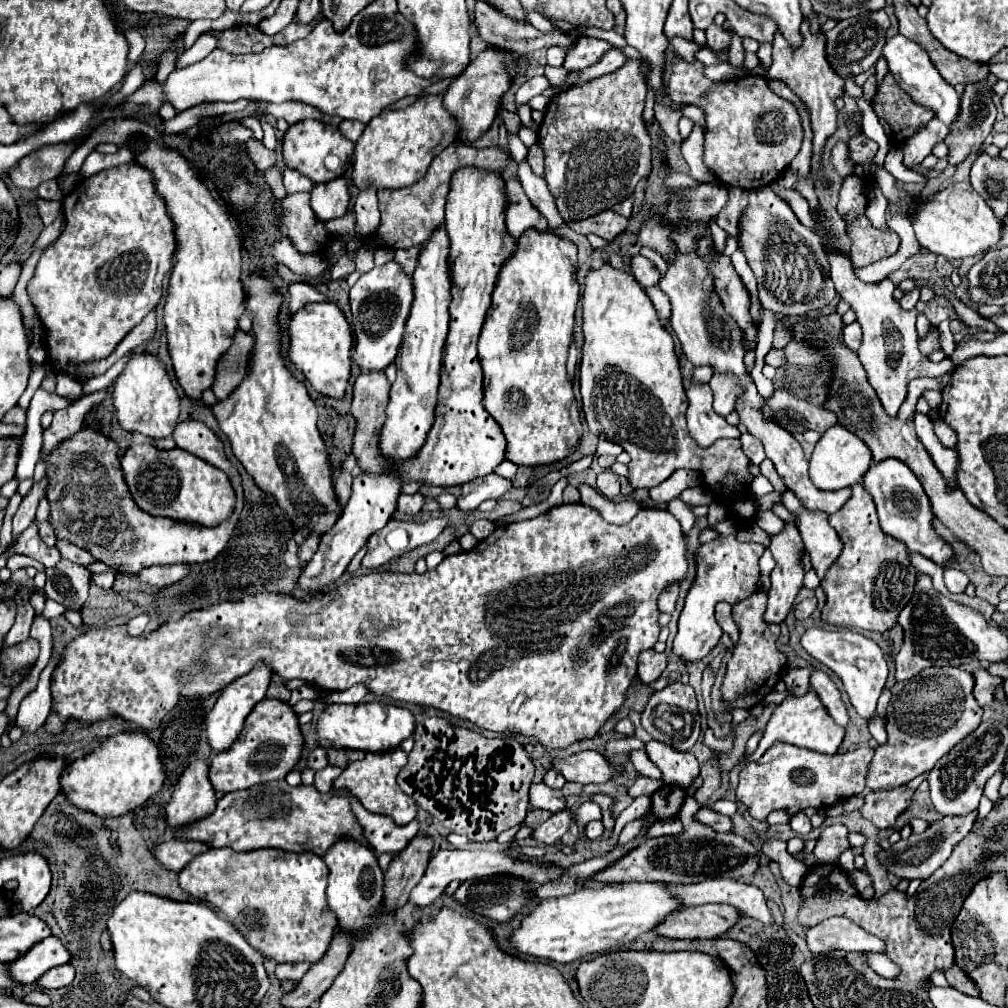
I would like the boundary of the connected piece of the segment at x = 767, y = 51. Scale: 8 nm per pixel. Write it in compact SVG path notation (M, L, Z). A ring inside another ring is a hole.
M761 44L758 51L757 56L759 58L760 63L763 63L765 65L765 77L767 77L767 71L769 70L769 67L772 64L772 45L771 44Z

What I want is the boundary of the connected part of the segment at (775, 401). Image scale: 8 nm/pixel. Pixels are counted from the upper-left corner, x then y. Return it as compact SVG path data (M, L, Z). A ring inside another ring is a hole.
M775 391L775 395L765 403L765 415L791 433L803 433L807 429L825 433L829 427L837 425L837 417L831 411L807 405L787 391Z

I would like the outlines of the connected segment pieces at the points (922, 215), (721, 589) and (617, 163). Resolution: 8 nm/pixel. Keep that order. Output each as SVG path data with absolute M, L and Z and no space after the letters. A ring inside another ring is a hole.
M951 183L933 199L917 205L911 213L917 241L929 251L947 259L965 259L987 253L1001 241L1003 223L995 217L993 209L973 191L971 183Z
M721 537L713 543L705 543L697 549L697 577L687 593L685 607L679 617L679 631L673 641L673 655L685 663L701 661L719 641L723 631L715 621L715 605L727 601L735 605L737 601L753 595L759 583L759 557L765 547L757 543L741 543L735 537Z
M627 59L627 63L623 67L619 67L617 71L609 73L609 75L603 75L601 79L595 79L593 83L585 83L585 87L573 87L573 91L565 91L561 95L555 95L551 99L551 103L547 105L545 109L545 119L543 123L539 125L539 145L545 153L545 181L549 185L549 191L551 195L555 197L555 203L557 203L557 209L561 213L561 217L565 221L573 221L573 219L587 219L591 215L597 215L601 211L607 211L611 209L615 203L621 203L625 201L627 197L633 195L637 183L647 177L649 173L649 167L651 167L651 137L645 129L645 123L643 123L643 107L645 107L645 95L647 95L647 85L643 81L643 75L645 75L645 69L641 65L639 59Z

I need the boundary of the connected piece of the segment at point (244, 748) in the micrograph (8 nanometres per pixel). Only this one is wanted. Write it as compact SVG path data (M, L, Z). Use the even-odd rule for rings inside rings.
M263 699L245 719L245 727L233 741L233 745L227 751L211 757L209 779L217 795L249 789L257 783L285 779L285 775L299 763L303 745L305 739L299 729L299 715L293 711L293 707L279 699Z

